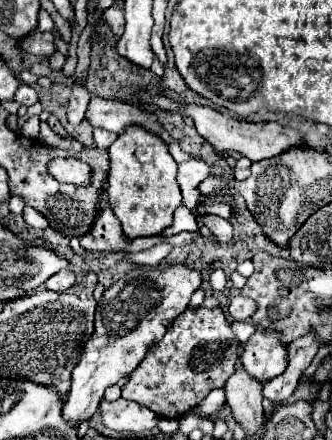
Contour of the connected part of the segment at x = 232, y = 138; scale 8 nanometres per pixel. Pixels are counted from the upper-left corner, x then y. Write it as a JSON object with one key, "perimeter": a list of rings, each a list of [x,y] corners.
{"perimeter":[[[139,92],[139,98],[141,100],[153,100],[157,106],[161,106],[163,110],[181,110],[183,114],[191,116],[195,120],[195,128],[197,132],[219,152],[239,152],[241,156],[249,158],[251,162],[257,162],[257,160],[263,160],[263,158],[273,158],[277,154],[283,154],[285,150],[289,148],[295,148],[295,146],[307,146],[303,134],[291,126],[281,126],[277,122],[247,122],[247,120],[237,120],[233,116],[227,116],[223,112],[217,112],[209,106],[183,106],[179,108],[177,102],[165,98],[165,96],[159,96],[159,98],[151,98],[147,92]]]}

